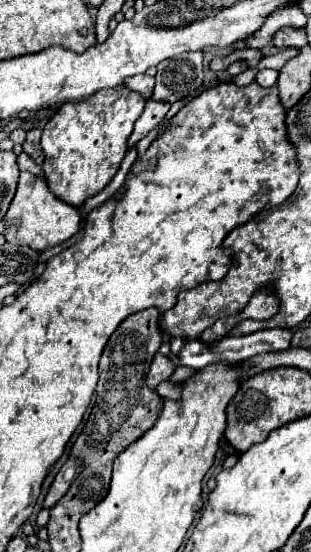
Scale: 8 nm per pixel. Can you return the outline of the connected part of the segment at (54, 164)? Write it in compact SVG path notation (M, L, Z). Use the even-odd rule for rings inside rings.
M123 86L123 94L115 88L97 92L79 104L63 104L43 128L41 146L45 152L43 172L51 192L67 204L81 208L87 198L99 194L117 174L121 160L127 154L127 140L135 120L141 116L145 98Z

